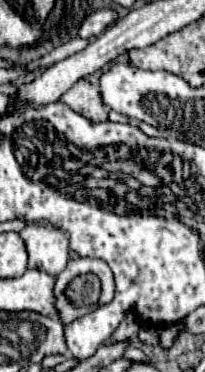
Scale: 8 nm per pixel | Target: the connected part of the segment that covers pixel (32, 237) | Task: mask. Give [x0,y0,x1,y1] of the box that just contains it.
[21,222,69,276]

